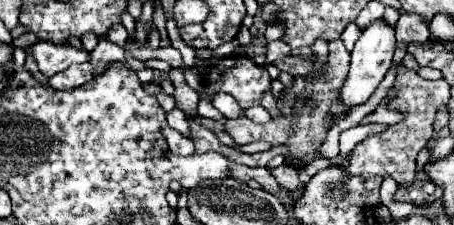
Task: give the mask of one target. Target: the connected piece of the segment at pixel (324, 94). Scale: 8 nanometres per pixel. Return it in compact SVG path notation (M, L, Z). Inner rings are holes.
M332 40L328 44L330 44L330 56L328 56L326 74L314 72L314 76L296 78L294 86L284 90L282 98L278 100L278 106L282 108L280 110L280 118L272 118L266 126L264 124L254 124L252 120L248 120L244 116L240 116L236 120L228 120L224 124L226 132L234 138L236 144L244 146L244 144L250 144L250 142L264 140L264 142L270 142L274 146L288 146L290 148L290 156L302 158L304 162L312 162L314 160L314 152L326 140L328 126L334 122L332 114L350 110L350 108L342 106L342 102L338 100L338 88L342 86L342 80L346 80L346 72L348 72L348 66L350 66L350 52L344 48L342 40ZM292 126L296 126L296 132L292 132Z

